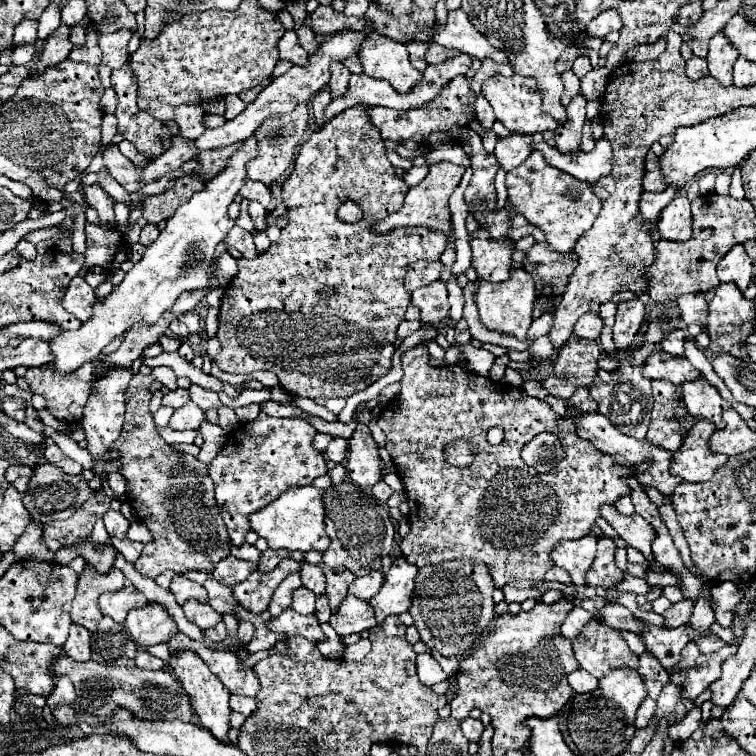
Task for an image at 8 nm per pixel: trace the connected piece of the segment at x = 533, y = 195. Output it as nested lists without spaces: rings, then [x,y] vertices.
[[[535,150],[523,164],[507,172],[507,192],[515,212],[523,214],[533,226],[537,226],[555,252],[571,252],[577,238],[593,226],[601,210],[601,202],[595,198],[587,182],[547,166],[545,158]]]

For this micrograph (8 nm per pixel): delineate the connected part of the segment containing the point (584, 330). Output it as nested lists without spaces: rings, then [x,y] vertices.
[[[587,312],[583,314],[577,324],[575,324],[575,334],[579,334],[581,338],[589,338],[589,340],[597,340],[603,328],[603,318],[595,312]]]

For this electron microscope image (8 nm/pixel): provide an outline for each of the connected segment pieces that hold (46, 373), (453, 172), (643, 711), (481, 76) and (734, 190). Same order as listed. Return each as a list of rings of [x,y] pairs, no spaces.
[[[85,362],[79,370],[71,372],[71,374],[59,374],[57,370],[53,370],[51,366],[39,366],[39,368],[29,368],[27,374],[27,384],[31,388],[33,394],[41,394],[45,398],[45,406],[47,410],[57,418],[63,420],[67,424],[77,424],[81,420],[81,412],[83,406],[87,402],[87,396],[91,394],[91,384],[93,384],[93,362]]]
[[[439,162],[439,164],[433,164],[429,168],[429,174],[427,178],[417,184],[417,186],[411,186],[407,196],[405,196],[405,202],[403,202],[403,208],[399,212],[395,212],[393,216],[387,216],[385,220],[381,220],[379,224],[375,224],[375,232],[383,234],[383,232],[389,232],[393,228],[399,228],[399,226],[427,226],[427,228],[435,228],[435,230],[443,230],[447,234],[447,238],[451,236],[451,214],[449,214],[449,206],[447,206],[447,200],[451,196],[451,192],[457,188],[457,184],[461,182],[461,176],[465,172],[465,166],[461,164],[451,164],[451,162]]]
[[[647,696],[647,698],[643,700],[643,704],[639,706],[639,710],[637,710],[637,720],[635,720],[635,726],[637,726],[637,728],[649,726],[649,722],[651,722],[653,714],[655,714],[655,700]]]
[[[485,60],[481,64],[481,68],[477,70],[477,74],[471,78],[471,90],[475,96],[481,94],[481,84],[487,80],[487,78],[493,78],[497,74],[503,74],[503,76],[511,76],[513,74],[513,68],[509,64],[497,64],[497,62],[491,62],[491,60]]]
[[[738,167],[735,168],[731,176],[729,194],[733,198],[744,198],[745,197],[745,192],[743,189],[743,183],[742,183],[742,178],[741,178],[741,169]]]

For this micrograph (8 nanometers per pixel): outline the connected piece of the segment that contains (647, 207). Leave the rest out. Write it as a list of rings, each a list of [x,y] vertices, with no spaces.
[[[669,186],[665,192],[653,194],[653,192],[645,192],[641,198],[641,214],[645,218],[651,220],[651,228],[655,228],[655,220],[661,214],[661,210],[675,198],[675,190]]]

